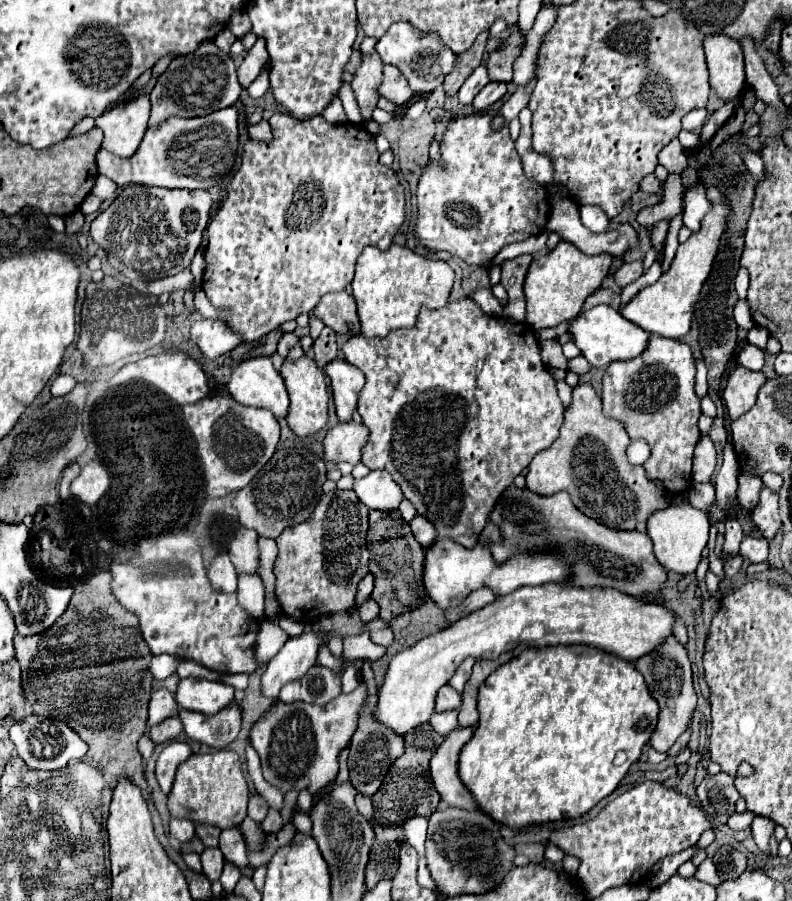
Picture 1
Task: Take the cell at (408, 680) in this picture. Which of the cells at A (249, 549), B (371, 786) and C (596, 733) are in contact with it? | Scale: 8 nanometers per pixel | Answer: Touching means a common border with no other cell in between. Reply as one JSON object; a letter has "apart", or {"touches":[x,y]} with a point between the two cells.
{"A":"apart","B":{"touches":[387,725]},"C":{"touches":[587,645]}}

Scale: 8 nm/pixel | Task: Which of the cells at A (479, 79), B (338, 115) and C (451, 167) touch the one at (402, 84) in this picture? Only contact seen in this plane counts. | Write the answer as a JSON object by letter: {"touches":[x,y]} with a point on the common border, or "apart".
{"A":"apart","B":"apart","C":"apart"}

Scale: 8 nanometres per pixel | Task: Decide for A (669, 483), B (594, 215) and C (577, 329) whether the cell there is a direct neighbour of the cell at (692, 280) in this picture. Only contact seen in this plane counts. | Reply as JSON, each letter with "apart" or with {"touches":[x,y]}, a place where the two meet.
{"A":{"touches":[666,337]},"B":"apart","C":{"touches":[634,323]}}

